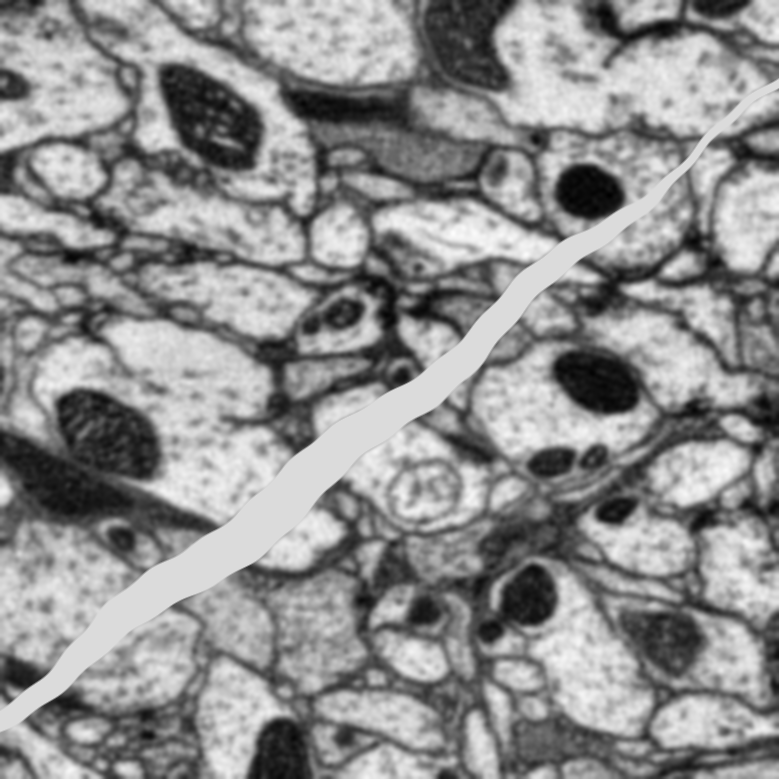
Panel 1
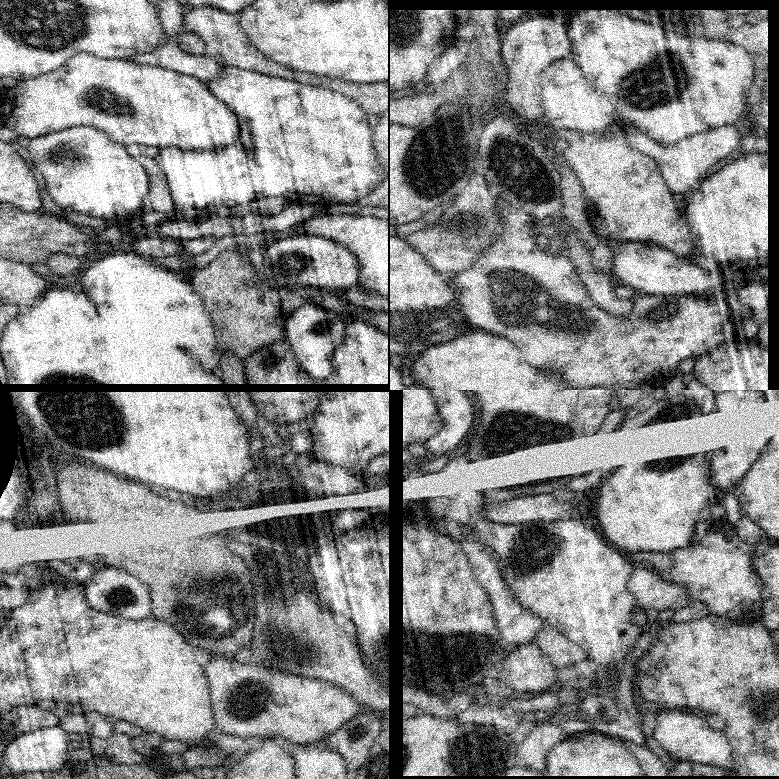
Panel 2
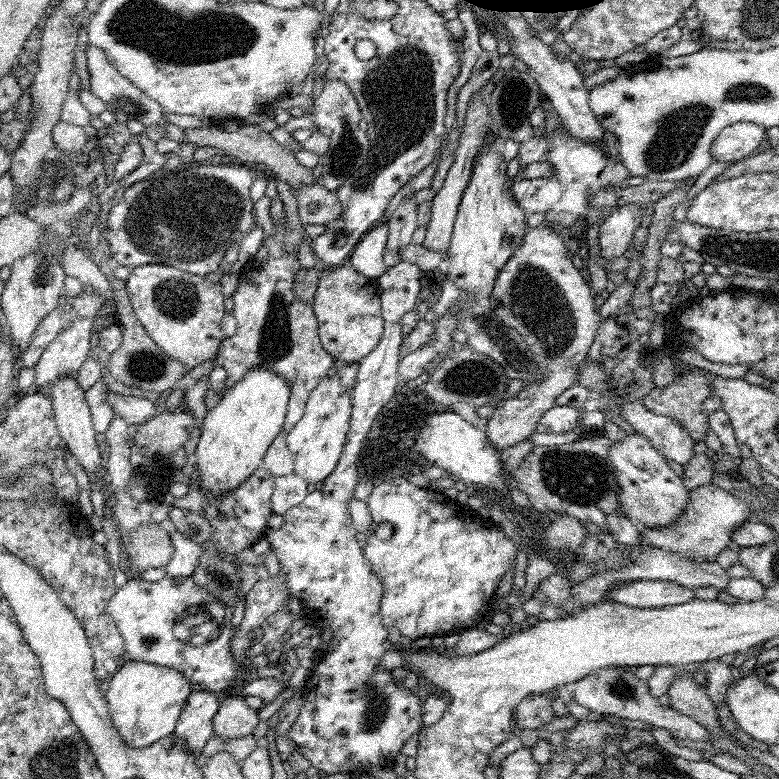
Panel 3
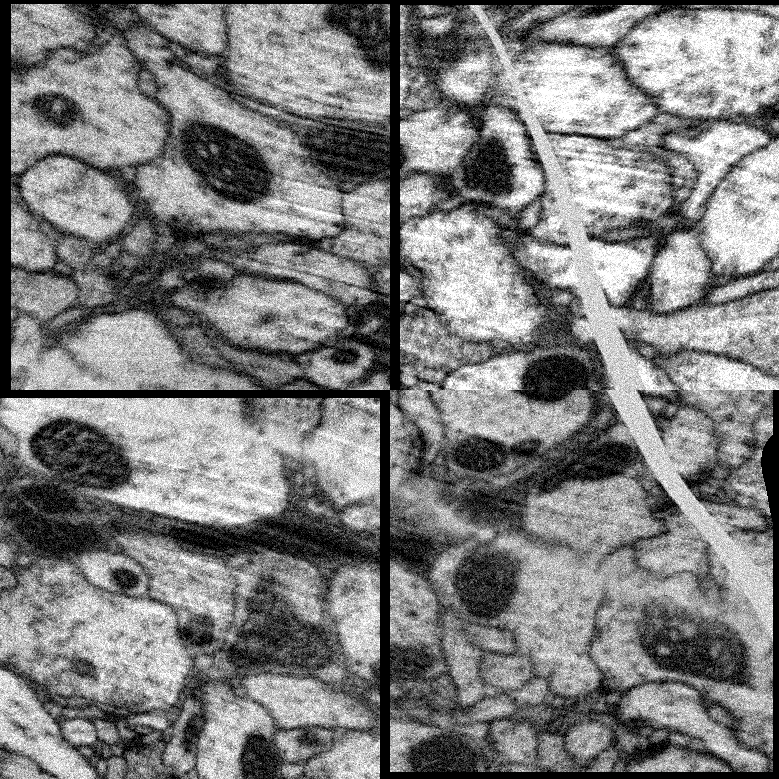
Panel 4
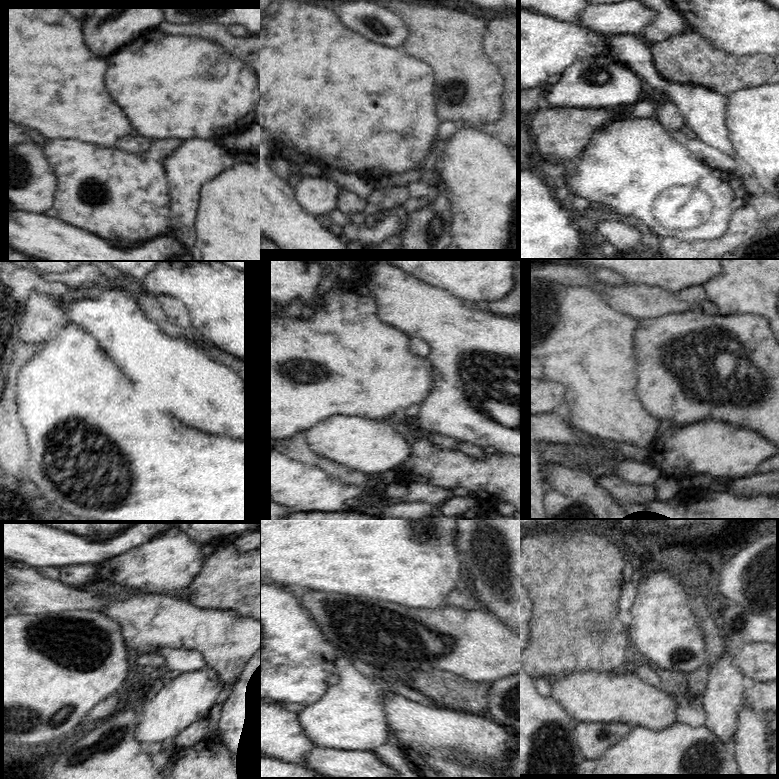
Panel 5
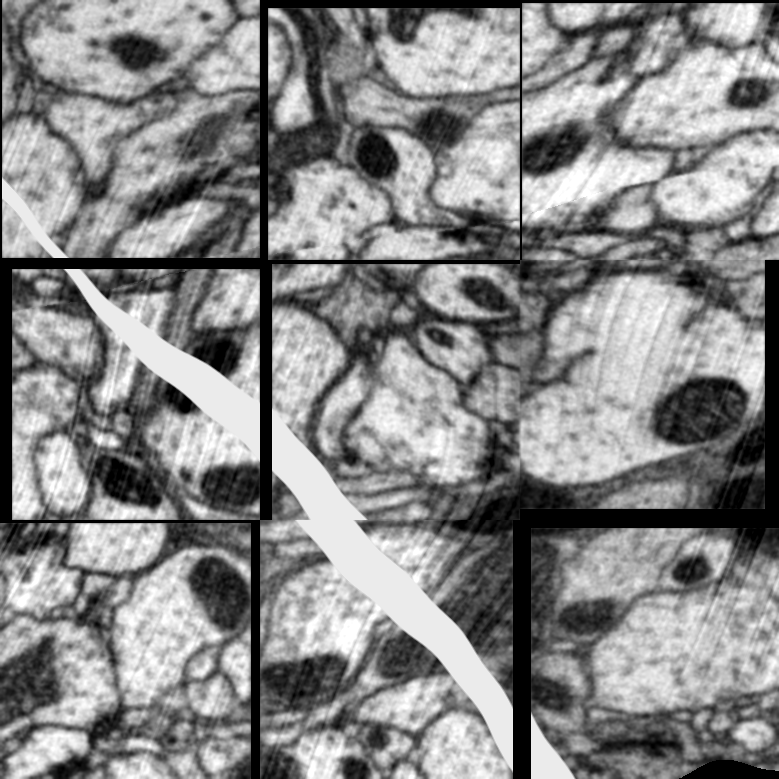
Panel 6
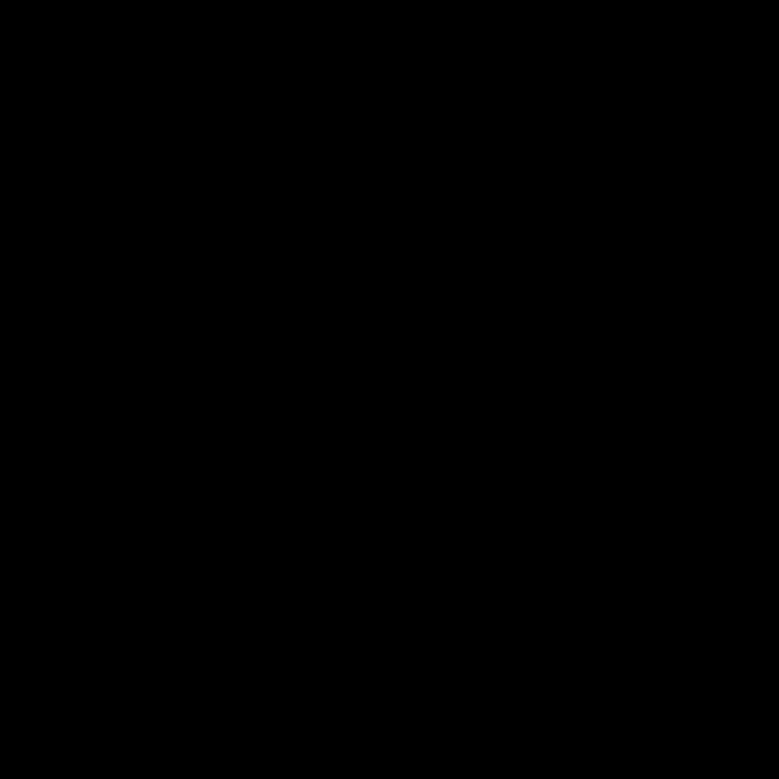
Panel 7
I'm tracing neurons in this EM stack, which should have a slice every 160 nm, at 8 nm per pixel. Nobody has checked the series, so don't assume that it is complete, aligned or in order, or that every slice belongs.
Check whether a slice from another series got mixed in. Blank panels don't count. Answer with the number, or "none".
3

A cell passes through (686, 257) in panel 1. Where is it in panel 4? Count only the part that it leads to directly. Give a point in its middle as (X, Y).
(620, 270)

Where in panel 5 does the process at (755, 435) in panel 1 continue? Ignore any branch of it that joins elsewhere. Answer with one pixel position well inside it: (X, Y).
(185, 661)

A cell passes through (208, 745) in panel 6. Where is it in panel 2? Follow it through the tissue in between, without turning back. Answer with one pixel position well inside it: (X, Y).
(475, 714)

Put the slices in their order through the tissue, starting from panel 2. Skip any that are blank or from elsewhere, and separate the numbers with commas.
2, 6, 4, 5, 1

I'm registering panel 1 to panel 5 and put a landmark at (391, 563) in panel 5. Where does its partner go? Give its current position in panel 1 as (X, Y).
(371, 44)

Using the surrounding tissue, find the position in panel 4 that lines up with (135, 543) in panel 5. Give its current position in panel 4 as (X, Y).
(647, 261)

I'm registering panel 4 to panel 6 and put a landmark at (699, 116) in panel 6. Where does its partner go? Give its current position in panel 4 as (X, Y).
(124, 142)

